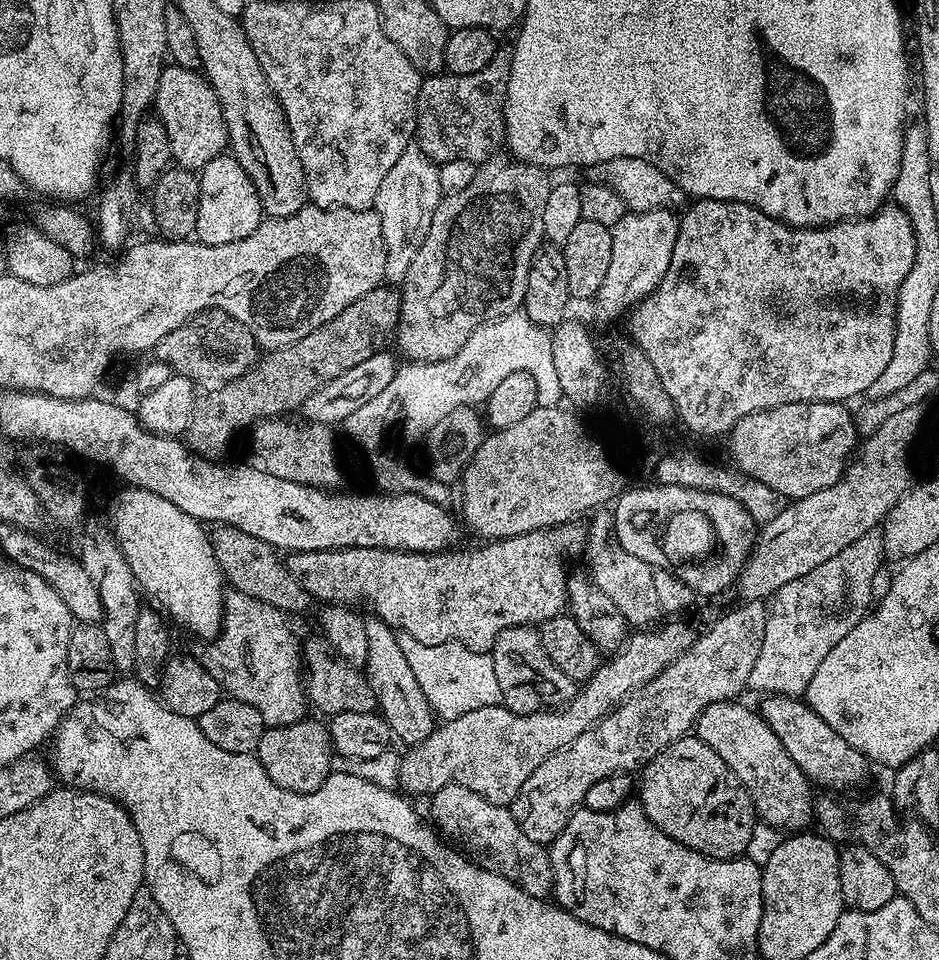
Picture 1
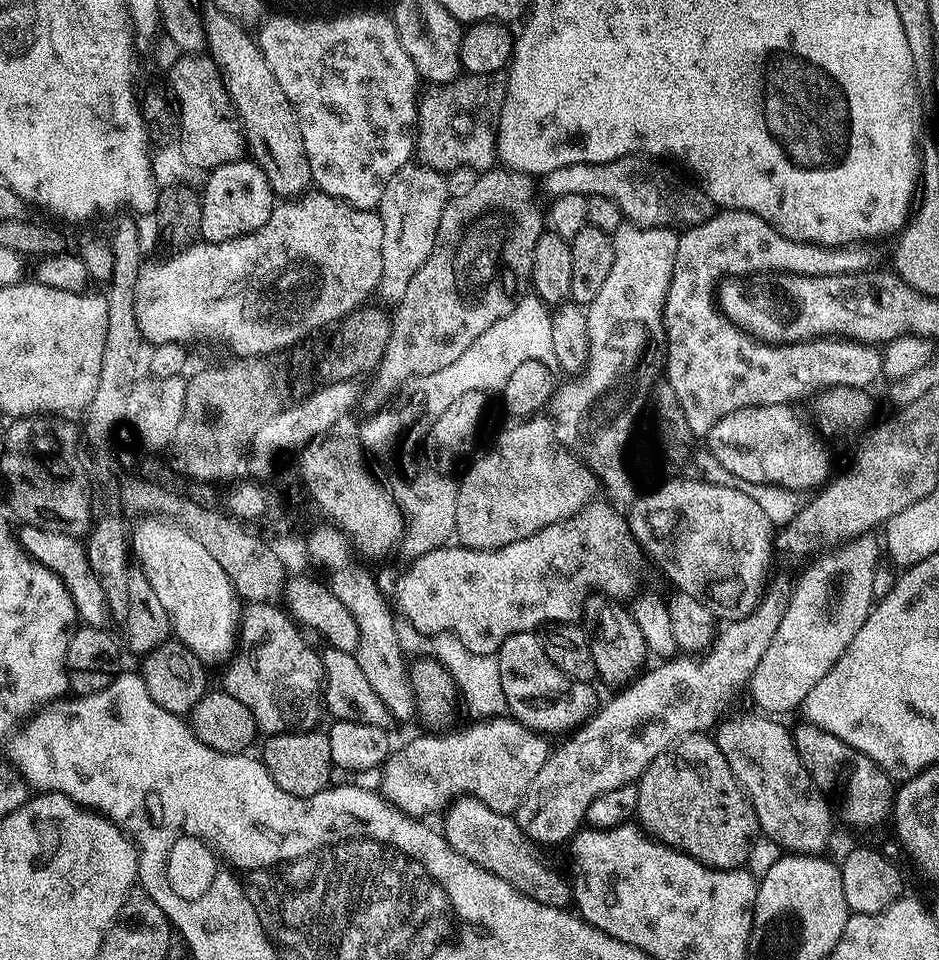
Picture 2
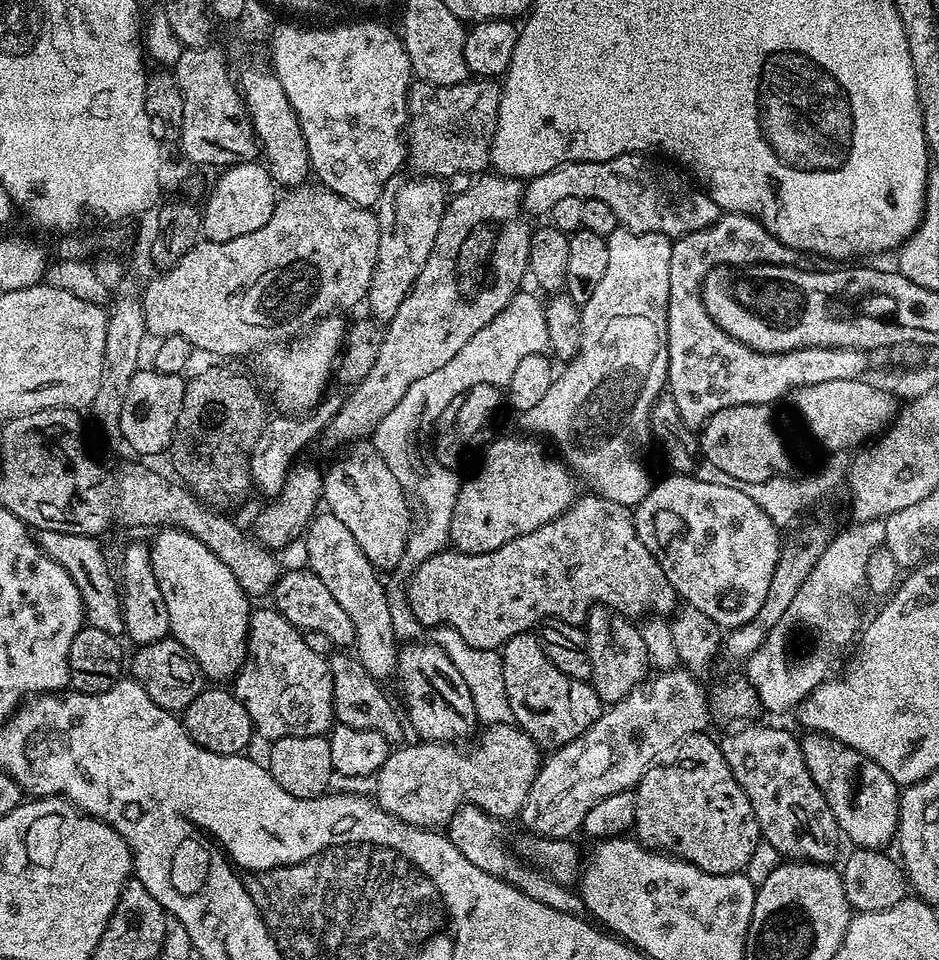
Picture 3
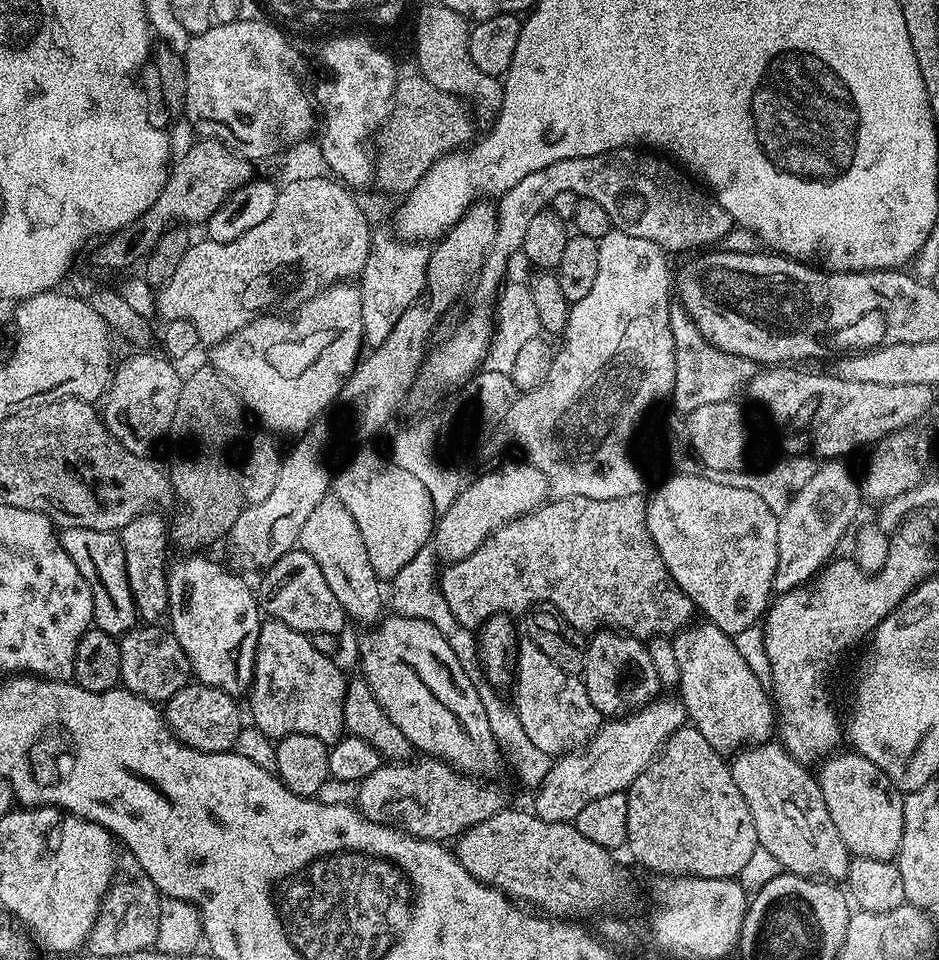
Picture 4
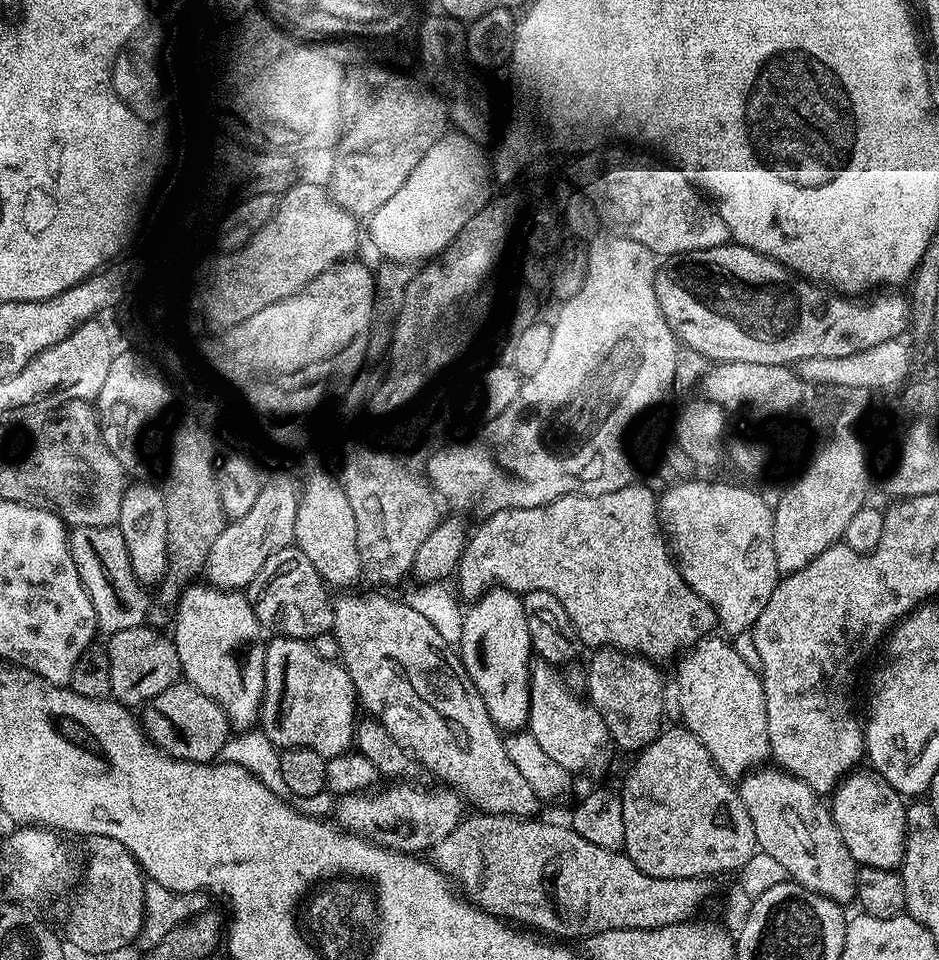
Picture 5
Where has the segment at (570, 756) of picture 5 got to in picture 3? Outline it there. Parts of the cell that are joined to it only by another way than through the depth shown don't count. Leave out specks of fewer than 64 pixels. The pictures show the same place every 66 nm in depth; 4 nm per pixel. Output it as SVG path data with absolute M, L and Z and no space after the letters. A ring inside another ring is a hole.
M531 631L519 632L504 643L502 678L506 682L506 698L510 698L513 721L541 749L555 750L566 742L574 742L574 738L598 722L602 711L600 695L592 689L589 681L562 674L562 670L558 670L544 653L539 635Z

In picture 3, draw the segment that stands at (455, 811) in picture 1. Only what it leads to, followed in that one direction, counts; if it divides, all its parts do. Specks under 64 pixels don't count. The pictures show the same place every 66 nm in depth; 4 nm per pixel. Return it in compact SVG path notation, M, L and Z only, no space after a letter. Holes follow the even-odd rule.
M464 805L451 817L446 826L448 839L454 842L468 861L474 863L480 870L485 870L490 876L506 881L522 890L527 897L540 901L544 906L562 913L581 916L585 913L584 903L580 896L567 885L558 883L545 876L539 869L525 861L520 862L514 855L506 854L506 844L502 836L503 825L495 817L488 816L478 807ZM572 892L572 893L571 893Z

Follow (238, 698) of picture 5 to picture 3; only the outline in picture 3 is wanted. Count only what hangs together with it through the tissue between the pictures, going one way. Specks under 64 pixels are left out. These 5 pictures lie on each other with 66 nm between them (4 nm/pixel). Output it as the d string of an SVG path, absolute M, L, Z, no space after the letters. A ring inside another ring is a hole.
M178 528L157 532L156 541L150 544L153 574L165 598L171 639L186 646L209 681L231 681L248 653L250 598L238 586L230 566L198 538Z

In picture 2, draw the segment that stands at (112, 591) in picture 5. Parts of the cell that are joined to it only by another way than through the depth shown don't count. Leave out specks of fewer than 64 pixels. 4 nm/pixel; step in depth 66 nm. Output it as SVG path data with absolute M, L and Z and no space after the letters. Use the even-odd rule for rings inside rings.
M21 523L18 528L20 545L29 556L42 566L46 566L66 586L76 608L76 615L89 628L104 628L109 623L110 615L107 600L104 597L102 583L91 569L87 560L87 550L77 537L62 534L54 527L39 528L33 524Z

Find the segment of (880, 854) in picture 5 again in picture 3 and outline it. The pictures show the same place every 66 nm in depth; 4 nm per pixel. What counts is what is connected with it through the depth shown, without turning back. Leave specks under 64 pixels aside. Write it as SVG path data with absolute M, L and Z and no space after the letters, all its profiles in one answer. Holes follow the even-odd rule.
M809 731L807 735L800 740L806 770L810 770L810 778L822 790L841 833L847 839L849 836L856 848L887 849L887 844L896 840L901 789L866 754L827 734Z

